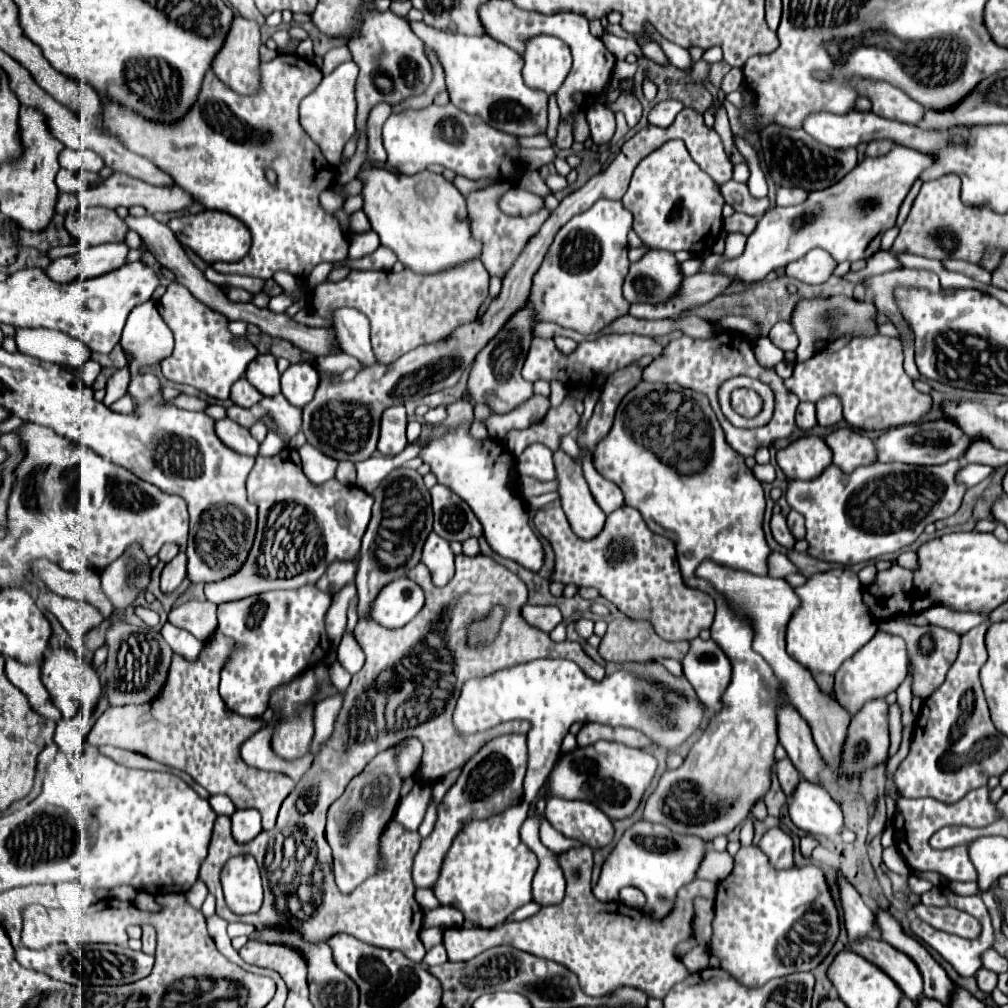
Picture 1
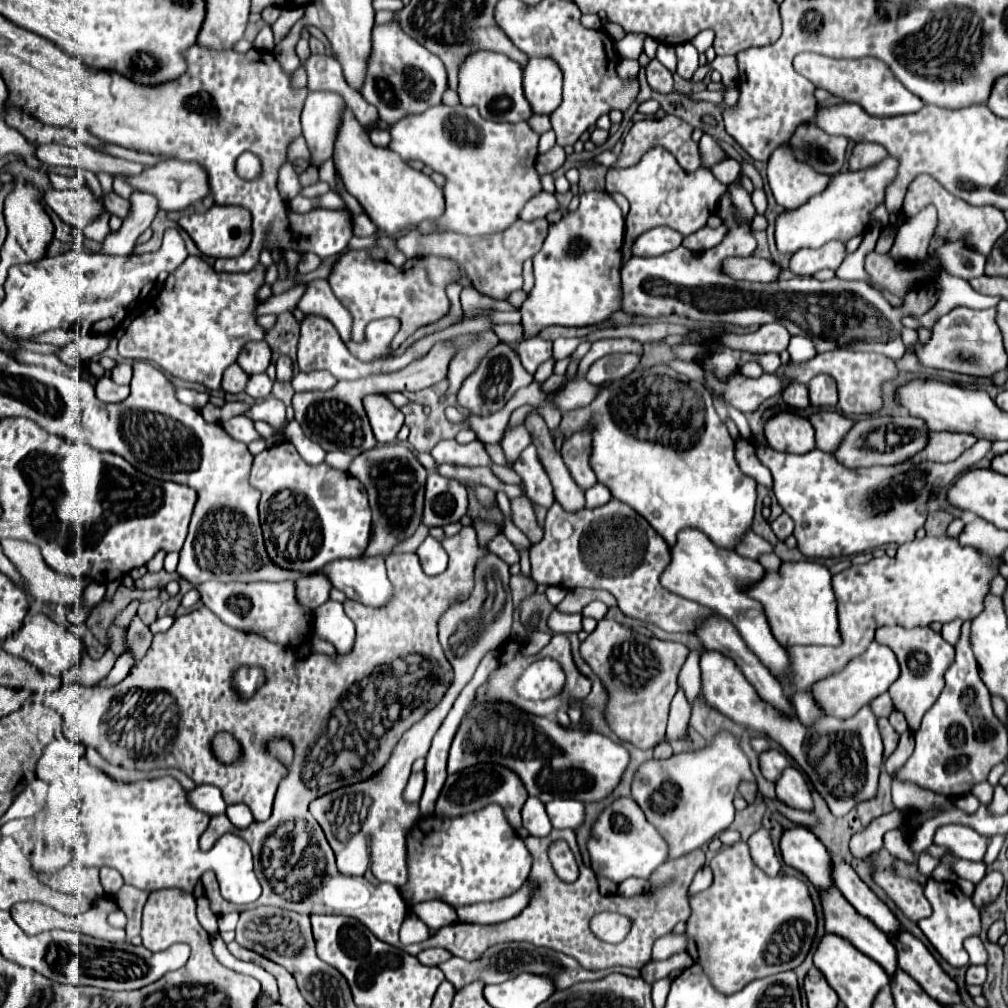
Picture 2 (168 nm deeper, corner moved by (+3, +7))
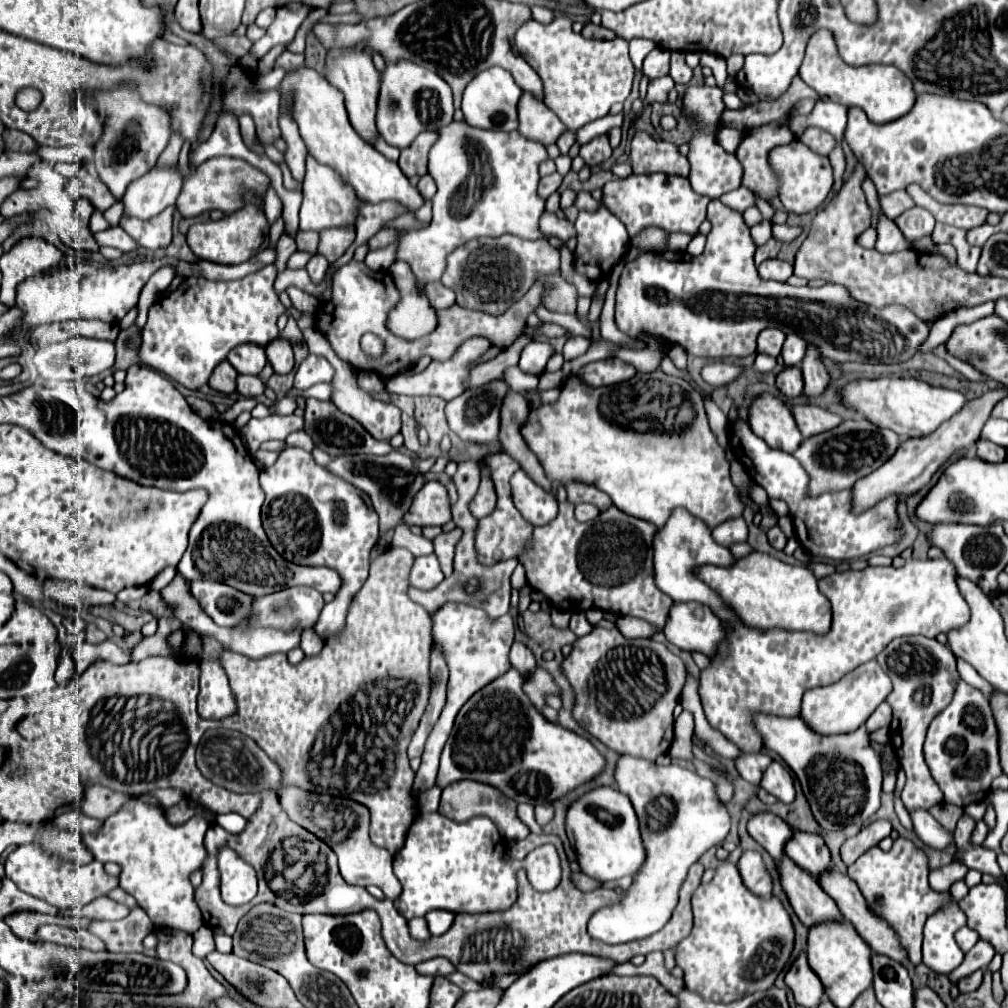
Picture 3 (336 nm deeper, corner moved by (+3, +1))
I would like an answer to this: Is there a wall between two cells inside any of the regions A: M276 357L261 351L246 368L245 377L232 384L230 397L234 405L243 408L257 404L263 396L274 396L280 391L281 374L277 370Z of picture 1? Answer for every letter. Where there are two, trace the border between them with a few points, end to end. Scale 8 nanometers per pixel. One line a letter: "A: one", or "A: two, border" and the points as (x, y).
A: two, border (245, 376), (254, 386), (263, 395)

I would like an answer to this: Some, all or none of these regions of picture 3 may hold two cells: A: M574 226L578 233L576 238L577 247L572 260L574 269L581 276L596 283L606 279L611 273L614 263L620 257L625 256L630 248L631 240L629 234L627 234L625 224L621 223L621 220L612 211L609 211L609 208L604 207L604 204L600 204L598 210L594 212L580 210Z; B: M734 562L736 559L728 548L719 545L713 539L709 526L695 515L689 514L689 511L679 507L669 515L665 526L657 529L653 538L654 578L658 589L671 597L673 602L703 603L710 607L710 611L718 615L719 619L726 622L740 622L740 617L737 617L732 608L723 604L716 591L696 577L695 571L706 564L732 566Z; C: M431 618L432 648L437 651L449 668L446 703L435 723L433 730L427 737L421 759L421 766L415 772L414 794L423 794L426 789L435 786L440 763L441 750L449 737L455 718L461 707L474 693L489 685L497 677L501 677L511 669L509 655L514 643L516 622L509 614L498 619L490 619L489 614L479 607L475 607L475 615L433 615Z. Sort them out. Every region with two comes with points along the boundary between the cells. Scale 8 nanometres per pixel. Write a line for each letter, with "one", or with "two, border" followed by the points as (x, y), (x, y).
A: one
B: one
C: one

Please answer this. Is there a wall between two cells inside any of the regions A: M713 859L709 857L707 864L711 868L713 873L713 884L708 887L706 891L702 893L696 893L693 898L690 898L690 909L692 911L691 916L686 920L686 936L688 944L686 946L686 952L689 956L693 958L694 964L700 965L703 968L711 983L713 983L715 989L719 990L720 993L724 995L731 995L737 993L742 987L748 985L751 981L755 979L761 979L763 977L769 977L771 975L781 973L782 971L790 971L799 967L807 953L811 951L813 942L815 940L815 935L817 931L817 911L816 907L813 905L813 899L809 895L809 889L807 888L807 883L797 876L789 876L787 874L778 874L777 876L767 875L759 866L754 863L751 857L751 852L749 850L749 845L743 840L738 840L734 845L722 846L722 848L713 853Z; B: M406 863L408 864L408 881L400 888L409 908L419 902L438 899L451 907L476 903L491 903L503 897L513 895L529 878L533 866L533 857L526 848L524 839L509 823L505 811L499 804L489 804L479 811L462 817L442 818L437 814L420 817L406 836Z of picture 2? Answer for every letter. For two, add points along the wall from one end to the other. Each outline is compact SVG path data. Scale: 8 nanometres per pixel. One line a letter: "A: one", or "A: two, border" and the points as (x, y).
A: one
B: one

